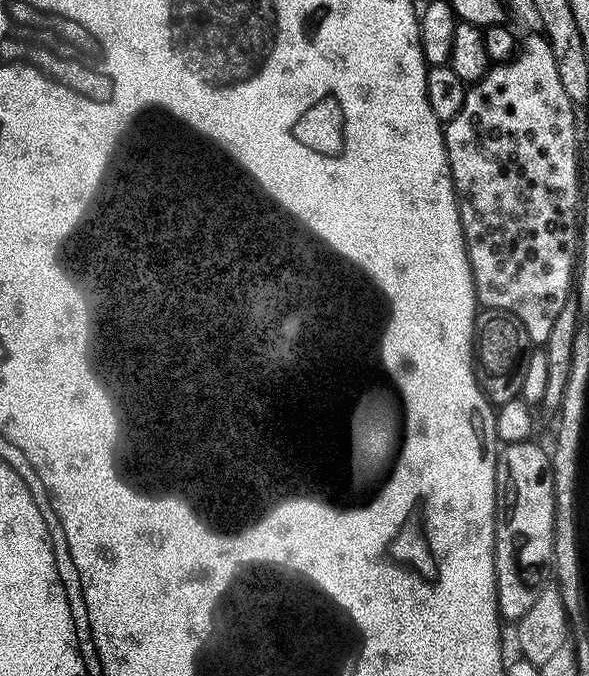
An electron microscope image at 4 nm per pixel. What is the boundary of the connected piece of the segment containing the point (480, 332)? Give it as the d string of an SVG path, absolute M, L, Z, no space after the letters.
M496 308L481 311L476 318L477 333L474 337L474 368L478 373L478 383L493 406L499 406L520 396L522 365L530 352L530 341L524 323L510 312L499 312Z

